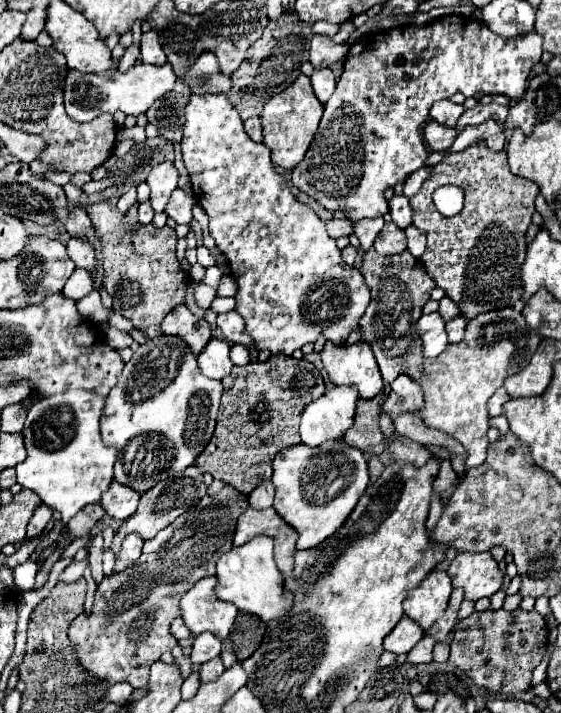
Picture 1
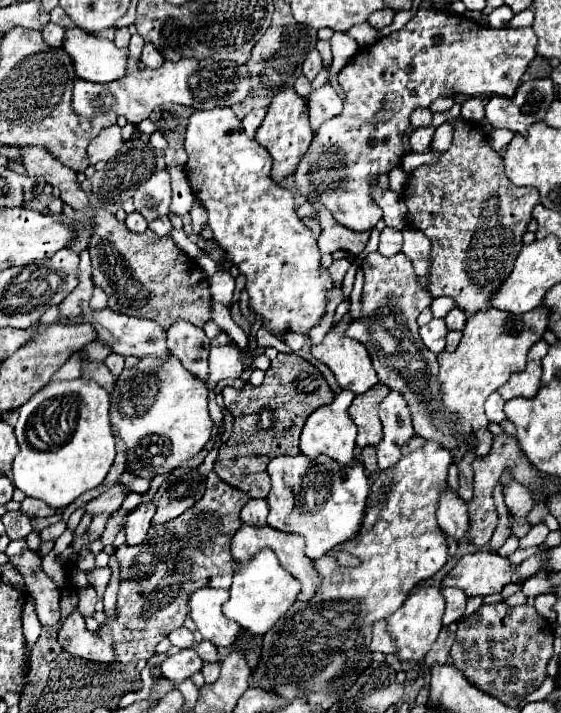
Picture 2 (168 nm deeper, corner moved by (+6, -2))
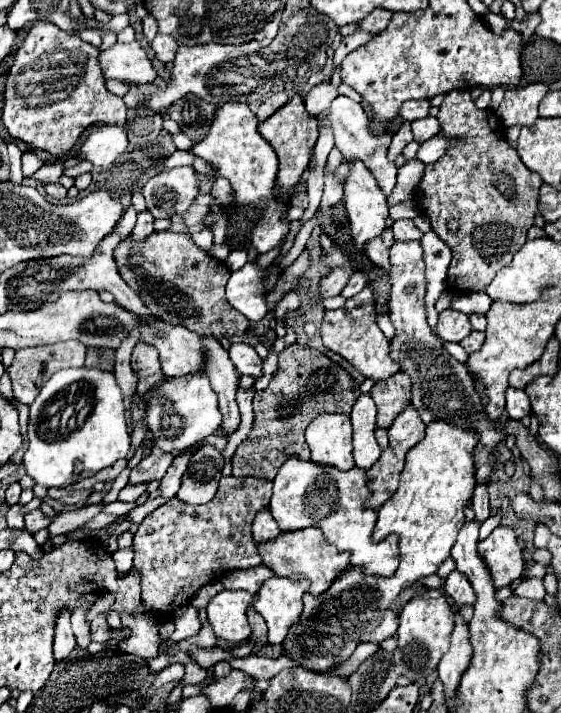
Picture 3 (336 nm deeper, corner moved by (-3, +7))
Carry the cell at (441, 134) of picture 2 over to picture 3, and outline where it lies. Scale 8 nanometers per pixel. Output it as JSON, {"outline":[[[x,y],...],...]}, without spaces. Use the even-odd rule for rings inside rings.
{"outline":[[[437,135],[437,137],[433,137],[433,139],[425,141],[425,143],[419,147],[419,151],[417,151],[415,159],[419,159],[419,161],[421,161],[421,163],[425,163],[425,165],[435,163],[435,161],[445,153],[447,143],[449,143],[449,141],[447,141],[445,137]]]}

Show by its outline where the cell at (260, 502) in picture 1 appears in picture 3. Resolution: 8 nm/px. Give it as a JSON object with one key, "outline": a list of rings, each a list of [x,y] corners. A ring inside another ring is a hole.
{"outline":[[[269,509],[259,511],[255,521],[253,521],[253,541],[257,545],[265,543],[265,541],[273,541],[279,533],[281,533],[281,529],[279,529],[277,521],[271,517]]]}

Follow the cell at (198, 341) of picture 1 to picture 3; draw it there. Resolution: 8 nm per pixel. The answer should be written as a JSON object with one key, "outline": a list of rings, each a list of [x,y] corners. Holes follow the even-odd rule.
{"outline":[[[209,335],[201,337],[207,357],[205,375],[211,381],[213,391],[219,395],[219,411],[223,415],[223,435],[231,435],[239,427],[239,407],[237,407],[237,389],[239,389],[239,373],[235,365],[231,363],[227,351],[221,347],[221,343]]]}

